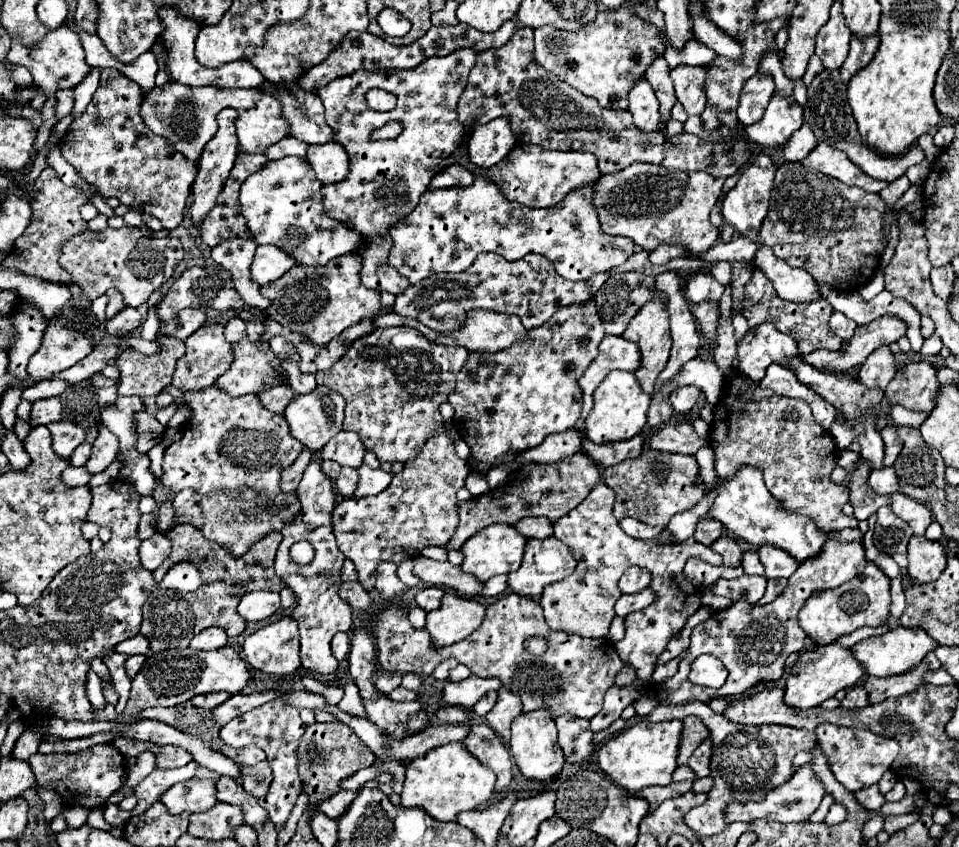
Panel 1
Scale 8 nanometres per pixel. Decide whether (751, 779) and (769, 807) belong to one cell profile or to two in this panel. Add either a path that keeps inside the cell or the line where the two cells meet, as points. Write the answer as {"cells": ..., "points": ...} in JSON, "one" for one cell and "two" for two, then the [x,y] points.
{"cells":"two","points":[[724,810],[728,802],[733,800],[740,801],[743,804],[764,800],[768,791],[782,786],[793,777],[794,773]]}

